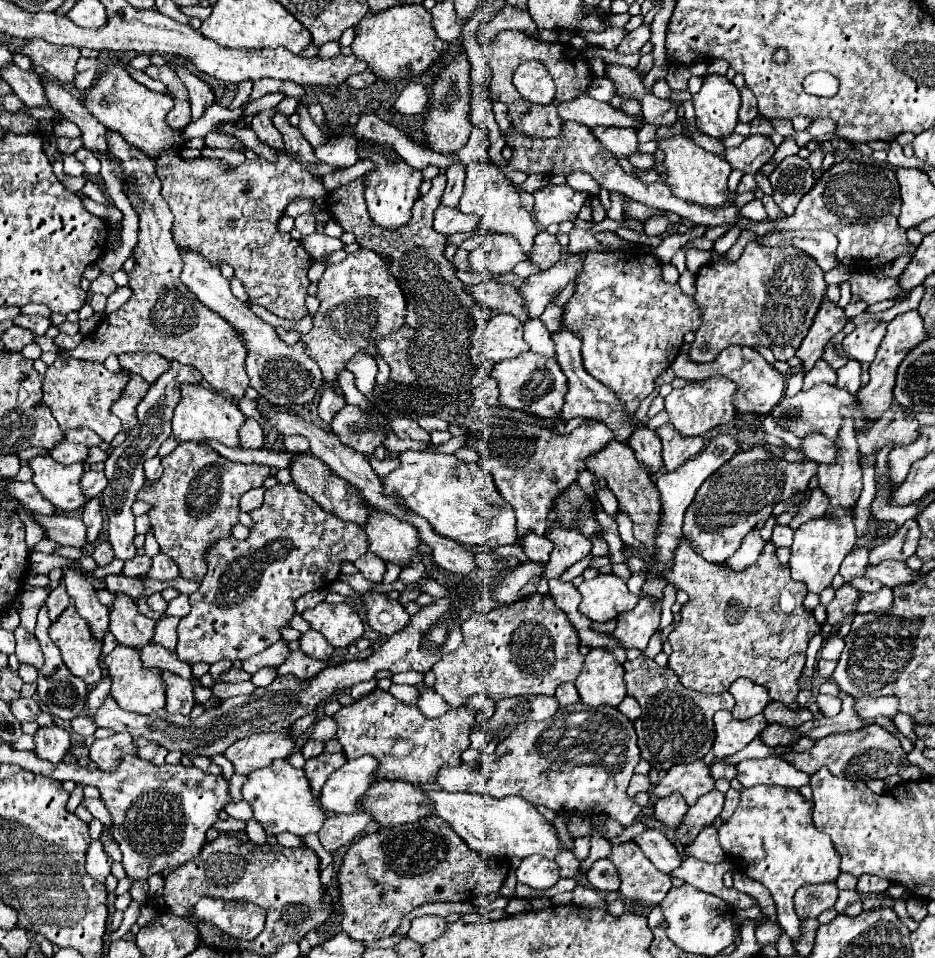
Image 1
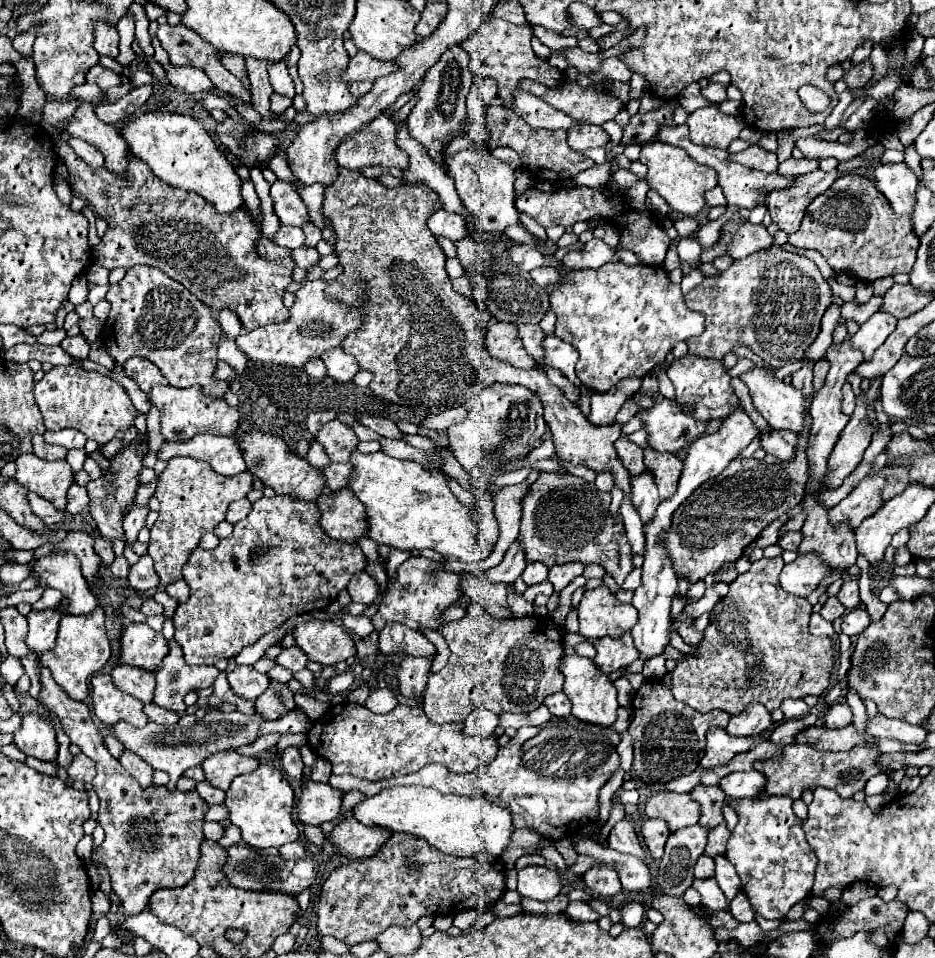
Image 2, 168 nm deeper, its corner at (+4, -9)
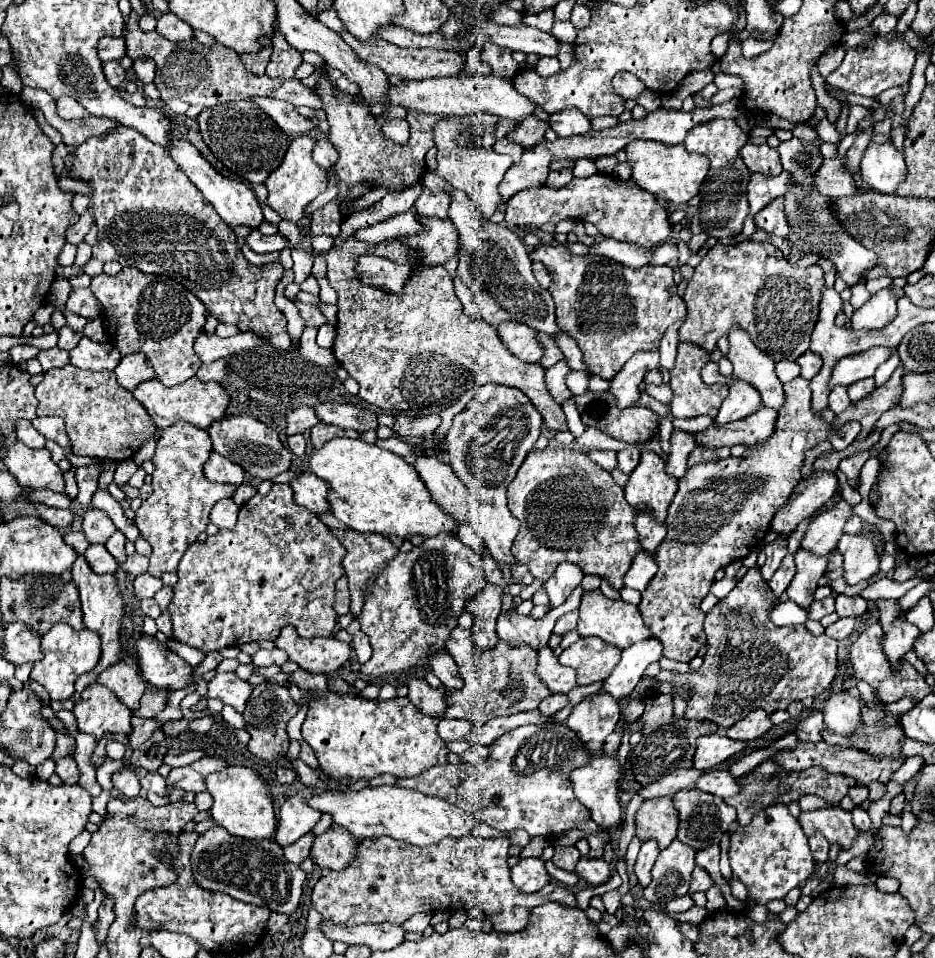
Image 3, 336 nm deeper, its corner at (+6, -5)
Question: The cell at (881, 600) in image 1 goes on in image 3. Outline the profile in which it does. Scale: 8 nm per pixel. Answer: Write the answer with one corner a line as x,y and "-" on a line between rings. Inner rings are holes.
854,616
840,618
838,622
834,622
834,624
830,624
830,626
826,628
826,634
832,636
834,640
844,640
844,638
848,638
848,636
852,634
854,624
856,624
856,618
854,618

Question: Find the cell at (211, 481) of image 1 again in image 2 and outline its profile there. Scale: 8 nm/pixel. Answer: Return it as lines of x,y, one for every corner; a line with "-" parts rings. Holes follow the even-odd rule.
170,458
164,472
160,474
156,498
160,500
160,510
154,526
150,528
148,554
154,560
154,570
160,584
170,584
182,580
182,566
190,558
190,552
198,548
200,538
212,532
218,522
224,520
226,508
234,500
242,500
252,490
252,474
242,472
234,478
224,478
216,474
204,460
194,458

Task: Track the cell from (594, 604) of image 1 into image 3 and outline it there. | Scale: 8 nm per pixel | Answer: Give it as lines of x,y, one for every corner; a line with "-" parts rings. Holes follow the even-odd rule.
588,590
582,594
582,602
580,602
580,620
578,620
578,634
580,636
598,636
602,640
606,640
608,644
614,644
618,648
628,648
630,644
638,642
638,640
644,640
644,638
650,638
652,632
644,626
642,622
642,616
640,616
640,610
638,606
634,604
626,604
622,600
614,602
614,600
608,600
602,590

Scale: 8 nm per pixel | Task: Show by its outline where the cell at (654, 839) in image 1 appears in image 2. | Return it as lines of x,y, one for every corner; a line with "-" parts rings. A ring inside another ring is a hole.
624,818
614,824
614,828
610,830
610,836
608,836
608,846
622,854
632,854
632,856
640,858
642,862
646,862
646,852
640,844
640,840
634,832
634,824
630,820
632,818

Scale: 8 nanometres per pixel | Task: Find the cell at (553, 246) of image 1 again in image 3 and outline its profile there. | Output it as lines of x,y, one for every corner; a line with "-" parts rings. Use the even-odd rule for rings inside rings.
532,262
532,272
534,272
534,276
536,276
536,280
540,282
540,286
542,288
548,288
550,286
550,274
548,274
548,270
544,268
544,264
540,264
540,262

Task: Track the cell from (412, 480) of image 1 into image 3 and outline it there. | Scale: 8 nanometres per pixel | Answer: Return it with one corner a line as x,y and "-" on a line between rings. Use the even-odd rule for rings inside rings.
334,438
328,444
324,444
324,448
320,450
312,450
310,454
310,468
316,476
320,476
322,480
326,480
332,486
332,514
344,522
348,528
358,530
362,534
366,532
376,532
382,534
386,538
398,536
398,538
410,538
410,536
422,536
422,538
432,538
438,536
442,532
456,536
456,520
452,520
450,514
446,514
430,496
426,484
422,482
422,478
418,476
418,472
414,470
414,466
410,466
404,458
400,458
398,454
392,454
384,448
378,448
374,444
366,444
364,440
356,438

